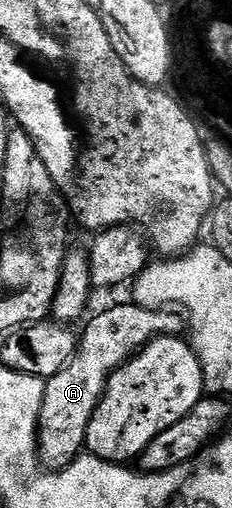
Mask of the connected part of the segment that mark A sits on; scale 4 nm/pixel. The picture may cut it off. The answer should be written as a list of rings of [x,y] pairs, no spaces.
[[[133,301],[100,312],[80,331],[72,361],[68,361],[60,373],[46,380],[38,418],[38,458],[41,466],[58,471],[83,454],[88,421],[92,421],[92,413],[102,399],[108,376],[127,363],[131,355],[141,351],[151,339],[160,335],[181,336],[183,331],[184,319],[177,310],[139,307]]]

